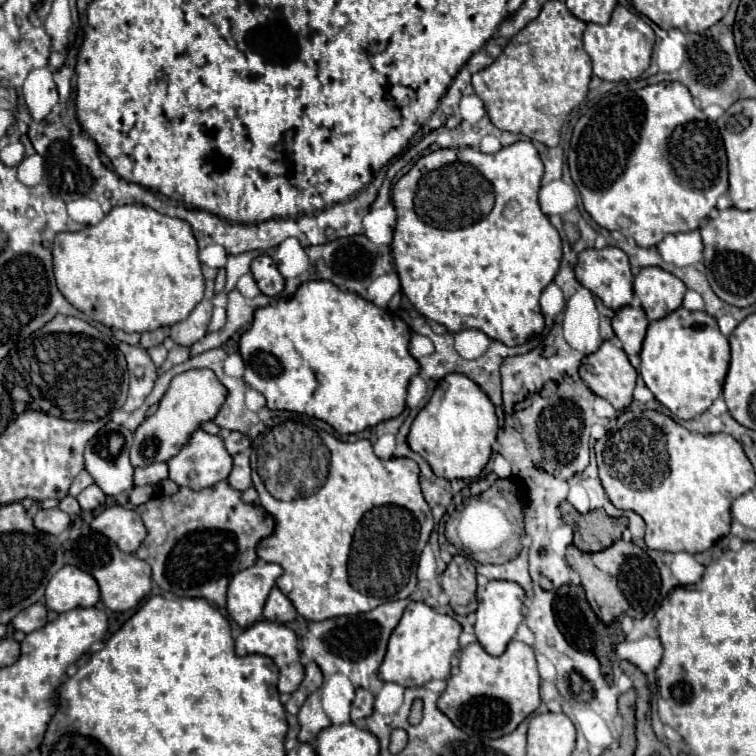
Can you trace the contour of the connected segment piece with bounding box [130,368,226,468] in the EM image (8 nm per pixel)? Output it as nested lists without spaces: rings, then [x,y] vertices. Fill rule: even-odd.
[[[208,368],[188,370],[170,382],[166,394],[162,396],[158,410],[146,418],[138,430],[134,432],[134,444],[130,450],[130,462],[134,468],[148,466],[152,462],[168,462],[176,456],[190,440],[190,436],[200,430],[200,426],[208,420],[214,420],[218,408],[226,402],[226,386],[210,372]]]

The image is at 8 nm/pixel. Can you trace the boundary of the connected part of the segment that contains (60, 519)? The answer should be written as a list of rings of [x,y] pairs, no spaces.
[[[60,508],[56,510],[40,510],[36,516],[34,516],[34,526],[42,532],[48,532],[48,534],[62,534],[68,526],[72,524],[72,518],[62,512]]]

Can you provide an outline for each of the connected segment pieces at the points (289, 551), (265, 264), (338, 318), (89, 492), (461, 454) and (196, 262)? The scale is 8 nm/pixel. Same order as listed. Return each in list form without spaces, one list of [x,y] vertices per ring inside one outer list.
[[[322,432],[322,440],[324,444],[330,448],[330,474],[328,474],[328,480],[324,484],[324,488],[318,490],[318,494],[312,494],[308,498],[302,498],[302,500],[292,500],[292,502],[282,502],[282,500],[276,500],[266,488],[264,488],[264,482],[260,480],[260,476],[254,472],[254,486],[260,494],[260,504],[274,516],[276,520],[276,530],[272,536],[264,538],[260,544],[258,544],[258,558],[266,560],[266,562],[276,562],[284,568],[284,574],[278,578],[278,588],[292,600],[294,608],[298,610],[298,614],[308,620],[308,622],[322,622],[322,620],[328,620],[328,618],[334,618],[334,616],[354,616],[354,614],[362,614],[362,612],[370,612],[374,610],[376,606],[380,604],[386,604],[386,602],[392,602],[392,600],[400,600],[400,598],[408,598],[414,588],[416,588],[416,566],[418,566],[418,556],[424,548],[424,544],[428,542],[430,538],[430,532],[434,528],[434,522],[432,522],[432,512],[430,512],[430,506],[426,504],[422,492],[420,492],[420,482],[418,482],[418,476],[420,476],[420,468],[414,460],[410,458],[392,458],[392,460],[380,460],[374,452],[372,452],[372,444],[370,440],[358,440],[358,442],[342,442],[326,432]]]
[[[258,256],[252,260],[252,276],[260,292],[266,296],[278,296],[284,290],[284,278],[270,256]]]
[[[328,280],[304,282],[294,296],[256,310],[250,330],[240,338],[240,354],[246,362],[244,382],[264,394],[270,410],[300,412],[328,422],[338,434],[356,434],[402,414],[406,388],[418,374],[418,360],[408,352],[410,336],[410,326],[386,308],[354,292],[342,292]]]
[[[96,484],[88,486],[88,488],[78,496],[78,502],[80,502],[80,506],[82,506],[84,512],[92,512],[92,510],[98,508],[100,504],[104,504],[104,500],[106,500],[106,494],[104,494]]]
[[[450,374],[438,382],[430,402],[414,418],[408,446],[430,464],[436,476],[446,480],[476,478],[492,456],[496,432],[498,422],[490,398],[468,376]]]
[[[148,206],[112,208],[106,218],[80,232],[60,232],[54,240],[54,274],[64,298],[92,320],[124,332],[148,332],[184,320],[204,296],[198,244],[188,222],[160,214]]]

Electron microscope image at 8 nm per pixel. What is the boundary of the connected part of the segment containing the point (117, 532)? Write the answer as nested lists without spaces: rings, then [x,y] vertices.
[[[122,506],[106,508],[90,522],[90,528],[112,540],[122,552],[136,552],[140,542],[146,538],[142,518],[134,510],[126,510]]]

